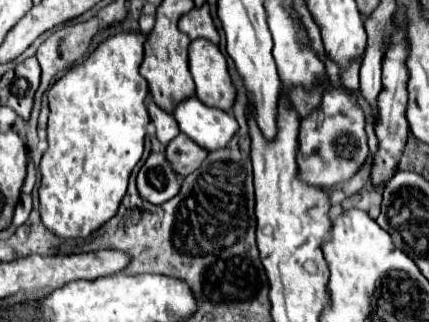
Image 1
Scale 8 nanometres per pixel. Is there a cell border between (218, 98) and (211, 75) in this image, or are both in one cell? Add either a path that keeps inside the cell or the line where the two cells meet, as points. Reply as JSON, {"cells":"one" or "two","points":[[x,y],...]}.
{"cells":"one","points":[[213,87]]}

